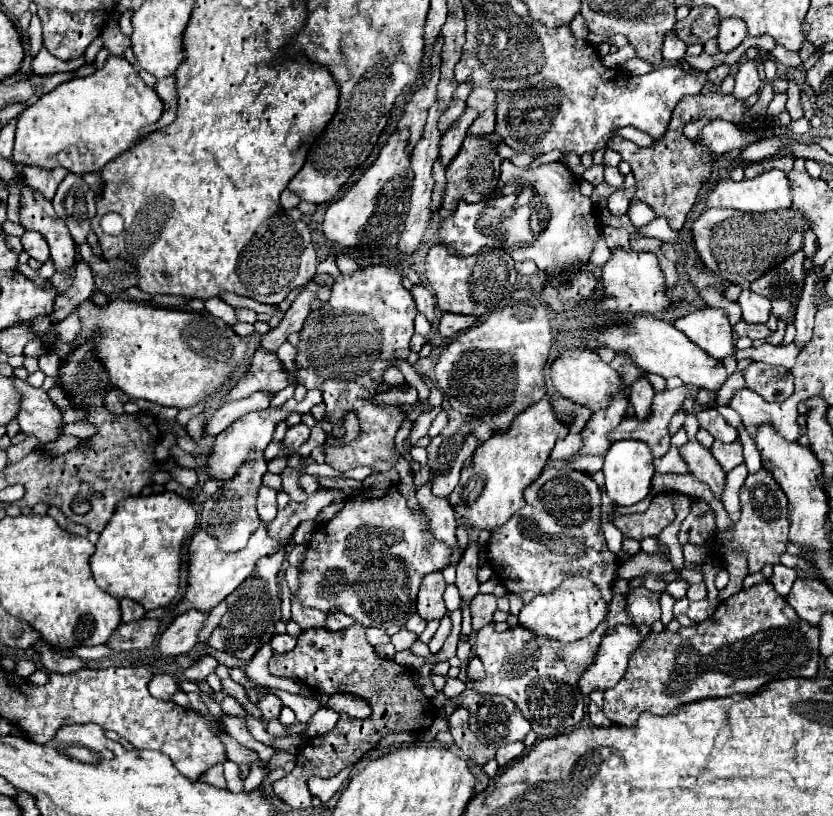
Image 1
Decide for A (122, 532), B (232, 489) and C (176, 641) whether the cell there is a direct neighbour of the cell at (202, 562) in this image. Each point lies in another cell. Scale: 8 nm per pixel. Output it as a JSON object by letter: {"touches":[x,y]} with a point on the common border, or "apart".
{"A":{"touches":[191,537]},"B":{"touches":[219,541]},"C":{"touches":[192,607]}}

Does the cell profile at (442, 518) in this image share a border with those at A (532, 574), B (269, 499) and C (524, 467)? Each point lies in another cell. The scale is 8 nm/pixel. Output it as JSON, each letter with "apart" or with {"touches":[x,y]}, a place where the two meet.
{"A":"apart","B":"apart","C":{"touches":[454,509]}}

